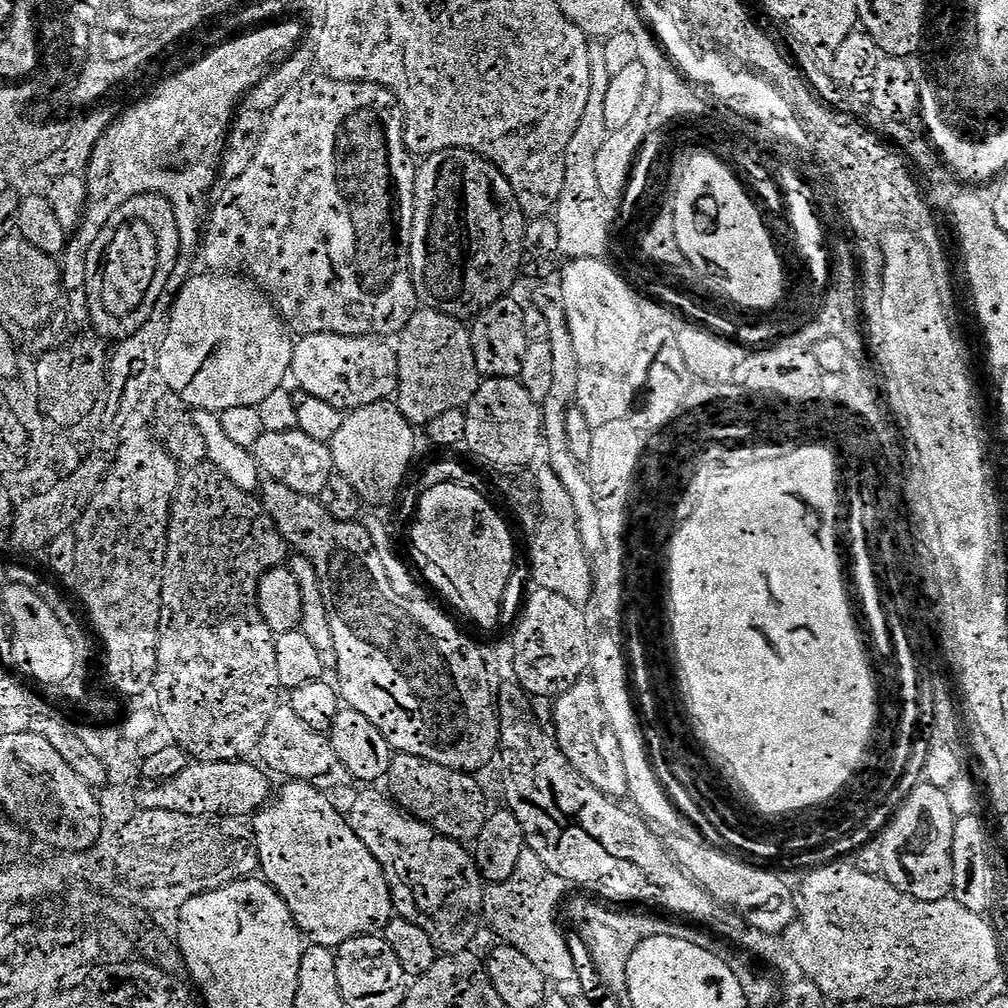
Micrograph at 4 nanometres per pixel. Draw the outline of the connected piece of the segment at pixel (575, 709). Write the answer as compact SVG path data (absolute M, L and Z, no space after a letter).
M591 678L578 680L572 689L555 698L554 705L556 705L556 709L552 712L552 720L556 723L554 735L562 754L566 754L568 761L598 790L613 798L627 797L628 783L626 766L622 766L622 749L618 744L617 735L614 734L614 726L610 726L606 718L606 710L602 710L602 698L598 698L598 686L595 680Z

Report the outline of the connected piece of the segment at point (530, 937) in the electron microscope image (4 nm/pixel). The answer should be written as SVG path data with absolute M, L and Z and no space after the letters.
M524 850L508 880L489 883L485 887L484 916L487 927L489 924L501 936L499 939L505 945L516 947L526 954L526 957L542 970L547 981L557 980L560 984L568 984L576 976L577 957L574 954L566 954L574 952L574 948L571 943L562 944L570 940L560 931L560 924L556 921L556 911L562 905L566 894L558 894L558 882L552 878L542 878L540 884L532 886L532 880L540 880L540 876L544 876L542 872L547 868L543 862L538 862L538 854Z

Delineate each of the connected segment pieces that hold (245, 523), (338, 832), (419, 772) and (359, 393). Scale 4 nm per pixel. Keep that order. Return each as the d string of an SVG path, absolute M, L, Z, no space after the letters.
M205 462L187 469L180 477L180 485L172 499L172 513L168 525L168 549L164 551L164 581L162 582L162 602L160 603L160 646L156 663L155 707L163 720L163 727L170 733L177 745L184 749L193 761L206 763L226 763L243 761L257 751L266 724L277 707L282 704L282 689L278 678L278 654L276 653L277 633L266 626L262 610L258 606L258 586L260 579L272 568L281 567L290 553L290 545L284 535L276 529L263 503L256 500L252 492L244 492L211 462Z
M289 779L282 784L280 793L277 791L274 799L250 820L263 879L284 899L294 922L313 945L335 950L342 942L350 942L350 938L384 930L394 916L394 909L384 871L374 854L362 846L362 838L354 834L345 813L339 812L323 791L302 780Z
M398 752L390 762L386 785L391 799L414 818L426 822L451 840L474 842L490 815L488 796L476 779L471 772L443 768L434 762L426 762L426 758Z
M310 334L309 336L300 336L295 341L292 349L292 370L291 379L297 380L299 391L308 392L314 398L320 398L323 402L328 402L331 406L338 407L341 410L353 410L358 407L368 406L370 403L376 403L379 400L386 400L396 395L396 387L400 385L398 378L398 358L396 357L396 348L393 347L387 339L378 336L343 336L342 334Z

